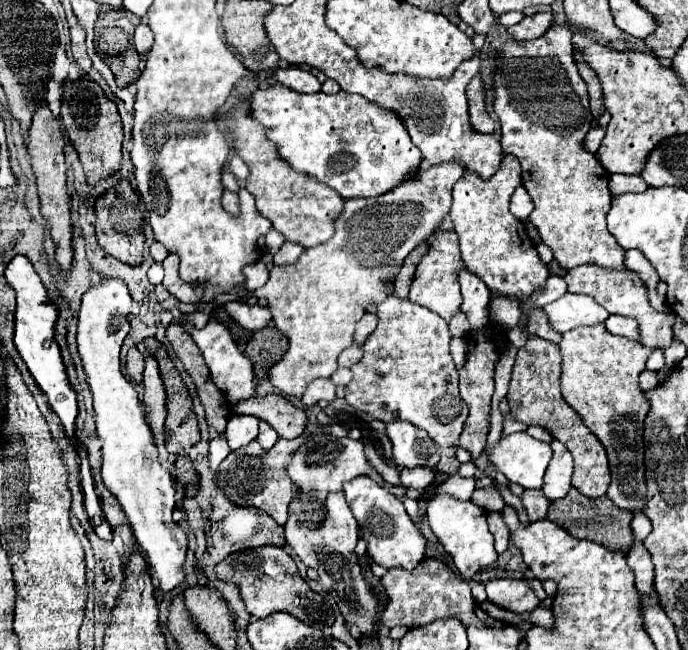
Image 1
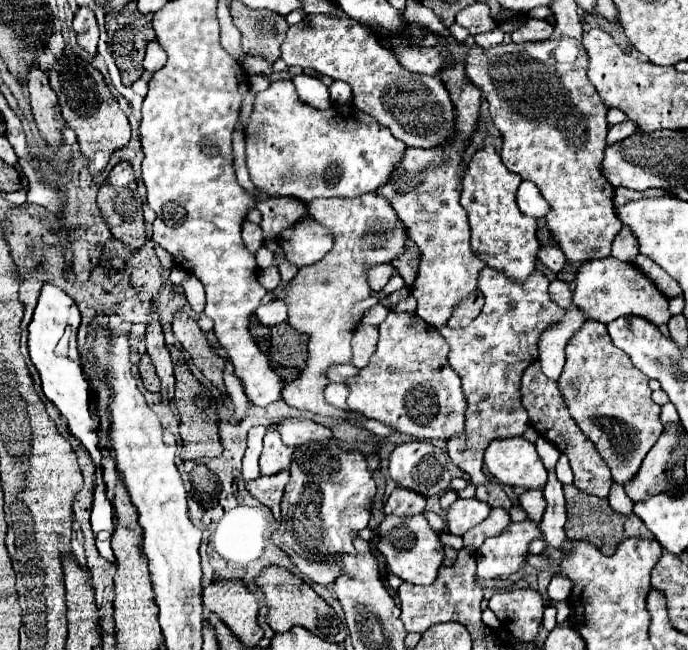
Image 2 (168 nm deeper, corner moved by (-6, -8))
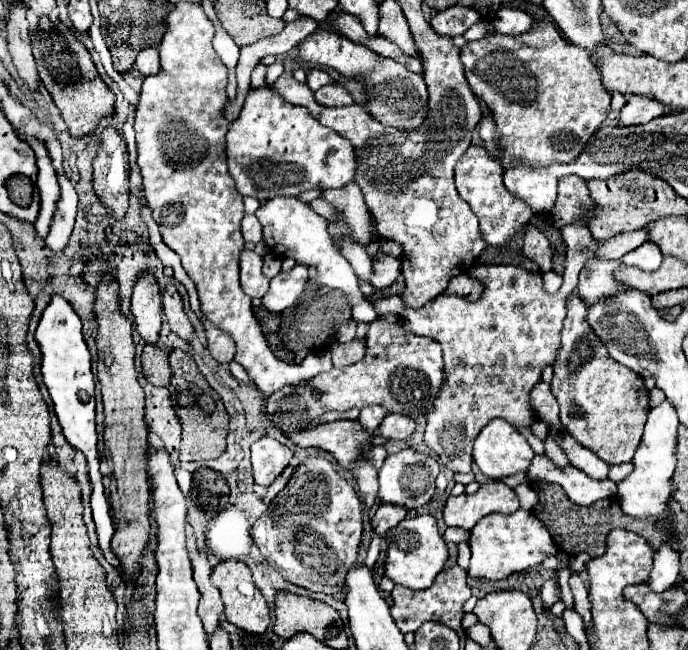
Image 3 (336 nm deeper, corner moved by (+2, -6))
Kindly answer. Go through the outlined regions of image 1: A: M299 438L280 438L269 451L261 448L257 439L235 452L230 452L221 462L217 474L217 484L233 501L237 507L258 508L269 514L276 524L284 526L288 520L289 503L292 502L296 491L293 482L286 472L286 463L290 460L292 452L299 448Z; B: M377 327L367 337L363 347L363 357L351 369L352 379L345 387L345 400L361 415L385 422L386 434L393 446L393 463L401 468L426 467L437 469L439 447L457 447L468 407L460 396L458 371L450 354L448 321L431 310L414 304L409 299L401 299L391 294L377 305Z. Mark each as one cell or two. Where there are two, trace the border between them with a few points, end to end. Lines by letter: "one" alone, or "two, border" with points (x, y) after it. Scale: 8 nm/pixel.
A: one
B: two, border (386, 423), (396, 419), (408, 421), (414, 426), (420, 427), (438, 447)

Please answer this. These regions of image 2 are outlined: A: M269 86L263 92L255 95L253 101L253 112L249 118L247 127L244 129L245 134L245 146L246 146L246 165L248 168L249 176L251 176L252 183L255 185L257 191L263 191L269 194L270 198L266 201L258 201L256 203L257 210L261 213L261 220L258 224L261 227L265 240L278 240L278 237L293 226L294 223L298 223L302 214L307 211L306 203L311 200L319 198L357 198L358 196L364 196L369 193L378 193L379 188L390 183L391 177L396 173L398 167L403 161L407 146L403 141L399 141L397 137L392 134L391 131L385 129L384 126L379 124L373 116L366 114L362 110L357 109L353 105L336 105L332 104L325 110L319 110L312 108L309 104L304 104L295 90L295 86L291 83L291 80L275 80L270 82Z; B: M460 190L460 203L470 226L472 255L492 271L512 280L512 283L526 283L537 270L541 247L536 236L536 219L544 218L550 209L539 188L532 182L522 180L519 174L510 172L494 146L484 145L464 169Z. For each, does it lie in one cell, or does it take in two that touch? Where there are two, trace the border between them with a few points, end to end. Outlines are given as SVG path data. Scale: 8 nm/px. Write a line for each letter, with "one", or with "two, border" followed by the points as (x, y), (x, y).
A: two, border (270, 197), (291, 196), (304, 204)
B: two, border (522, 180), (516, 191), (516, 206), (523, 214), (531, 215), (535, 219)

